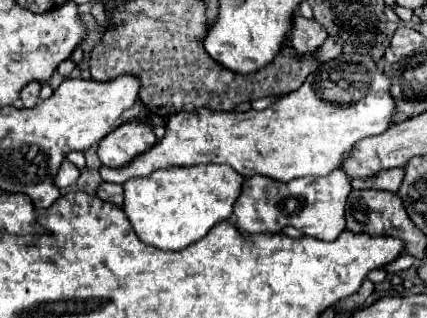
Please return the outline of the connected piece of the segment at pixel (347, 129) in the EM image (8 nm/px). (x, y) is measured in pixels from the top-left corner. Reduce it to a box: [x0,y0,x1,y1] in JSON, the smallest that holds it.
[100,55,396,183]

